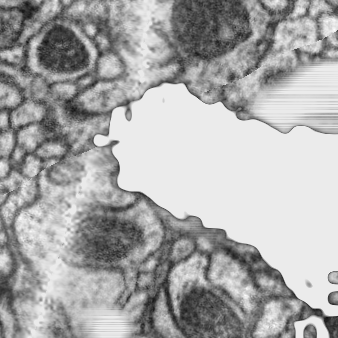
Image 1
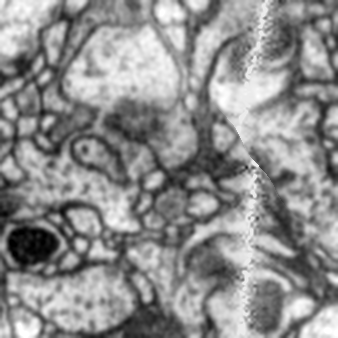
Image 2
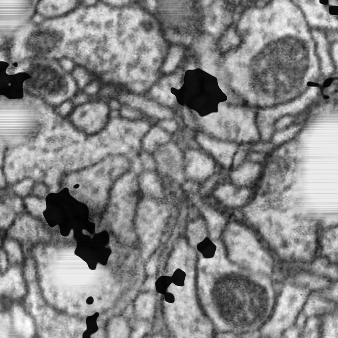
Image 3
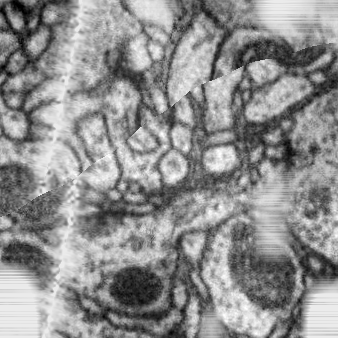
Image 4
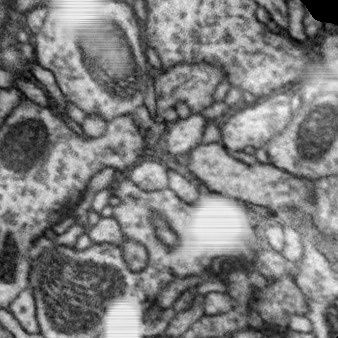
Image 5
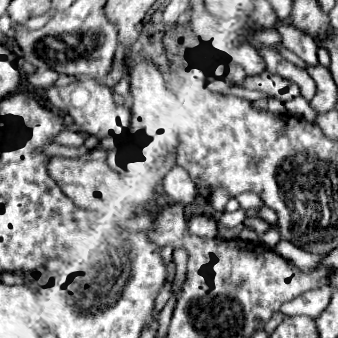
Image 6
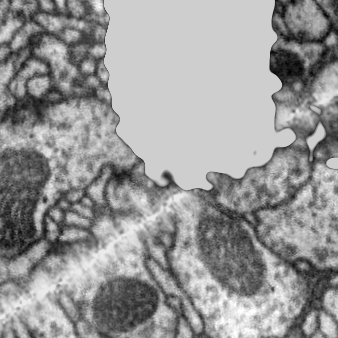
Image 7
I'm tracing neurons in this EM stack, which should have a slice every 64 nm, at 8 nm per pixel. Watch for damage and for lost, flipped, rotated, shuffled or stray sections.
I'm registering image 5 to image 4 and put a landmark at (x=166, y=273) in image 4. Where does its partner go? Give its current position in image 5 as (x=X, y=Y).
(x=53, y=126)

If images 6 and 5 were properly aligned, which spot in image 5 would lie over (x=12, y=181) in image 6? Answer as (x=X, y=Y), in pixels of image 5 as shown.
(x=232, y=20)

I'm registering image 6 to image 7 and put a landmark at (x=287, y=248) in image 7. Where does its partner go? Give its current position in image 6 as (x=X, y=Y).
(x=68, y=247)

